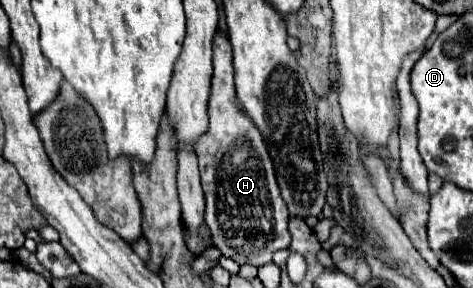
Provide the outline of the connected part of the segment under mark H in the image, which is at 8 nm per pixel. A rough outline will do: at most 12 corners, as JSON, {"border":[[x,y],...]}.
{"border":[[213,39],[195,143],[211,241],[261,267],[291,241],[263,135]]}

